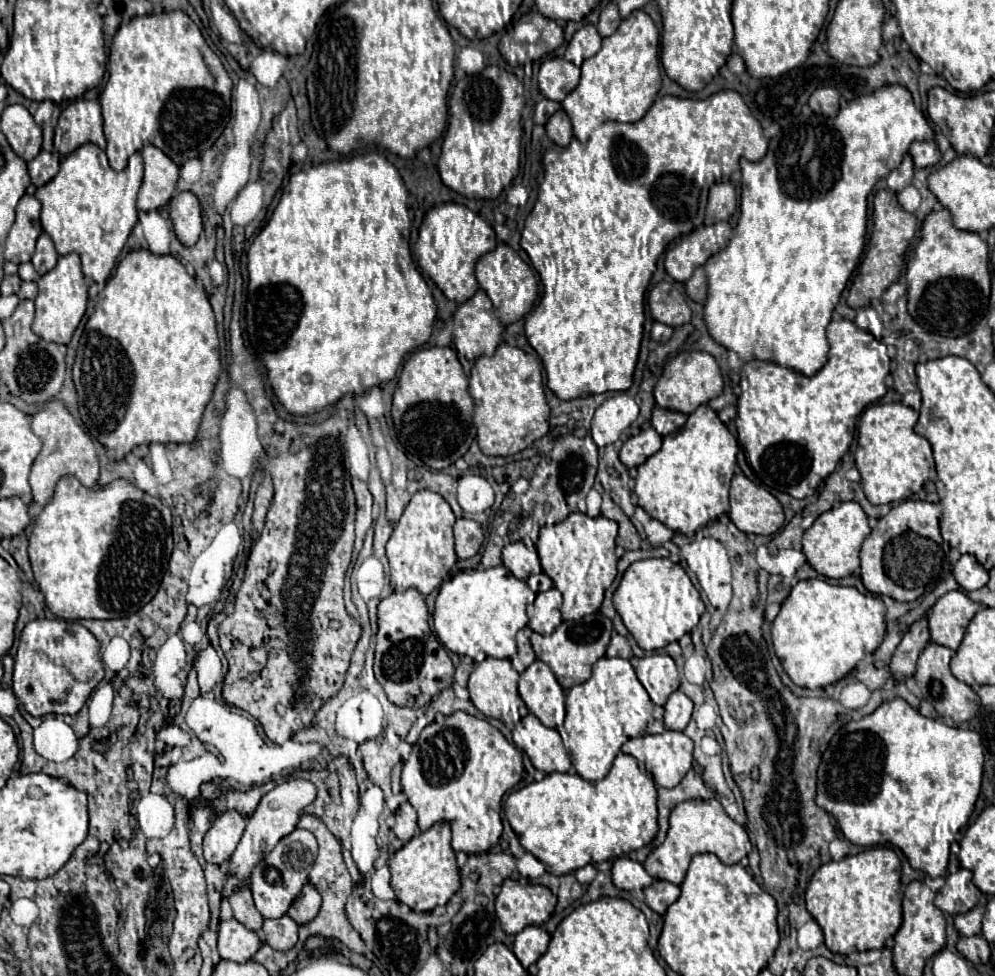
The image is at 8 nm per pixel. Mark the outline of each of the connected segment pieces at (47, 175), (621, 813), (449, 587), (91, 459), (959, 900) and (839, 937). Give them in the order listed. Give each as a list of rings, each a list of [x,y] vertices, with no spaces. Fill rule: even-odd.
[[[40,151],[38,157],[34,157],[28,163],[28,173],[32,177],[32,183],[36,187],[42,187],[44,183],[48,183],[59,171],[60,156],[59,154],[48,151]]]
[[[626,753],[616,755],[610,773],[602,781],[584,781],[576,773],[548,773],[542,781],[534,781],[510,793],[504,809],[520,845],[540,859],[552,875],[566,875],[584,865],[598,865],[602,861],[628,855],[630,851],[648,845],[658,831],[654,779],[632,755]]]
[[[504,565],[490,569],[460,571],[440,585],[434,609],[434,631],[442,645],[458,655],[468,655],[474,663],[486,657],[510,659],[516,655],[516,633],[526,627],[526,607],[536,599],[536,593],[526,581],[516,579]]]
[[[52,399],[32,417],[32,431],[42,439],[44,447],[32,463],[30,471],[30,487],[36,503],[46,505],[52,495],[56,481],[64,475],[74,475],[84,487],[94,487],[98,481],[98,453],[94,449],[88,433],[76,423],[76,419],[68,413],[60,399]]]
[[[958,869],[946,877],[946,885],[936,893],[936,907],[950,915],[960,915],[970,911],[978,903],[978,889],[972,883],[972,873],[968,869]]]
[[[872,847],[840,861],[830,861],[812,875],[806,889],[806,909],[824,931],[832,953],[882,949],[902,925],[900,859],[890,847]]]

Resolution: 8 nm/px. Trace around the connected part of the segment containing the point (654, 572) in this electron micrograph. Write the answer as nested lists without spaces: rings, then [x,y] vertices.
[[[666,557],[634,561],[622,575],[612,601],[626,629],[644,651],[656,651],[672,641],[678,641],[684,633],[690,633],[698,625],[702,613],[706,611],[688,573]]]

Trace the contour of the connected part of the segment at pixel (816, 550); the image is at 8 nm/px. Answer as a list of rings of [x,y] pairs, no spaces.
[[[848,501],[840,503],[838,507],[832,507],[830,511],[822,513],[806,531],[802,537],[804,545],[804,555],[808,563],[824,577],[828,579],[842,579],[846,575],[852,575],[860,567],[860,547],[866,535],[870,533],[868,527],[868,517],[858,507],[858,503]]]

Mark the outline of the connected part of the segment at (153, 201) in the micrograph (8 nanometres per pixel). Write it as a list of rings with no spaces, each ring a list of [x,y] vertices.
[[[142,147],[144,181],[138,192],[138,209],[154,211],[168,205],[178,183],[178,165],[158,147]]]

